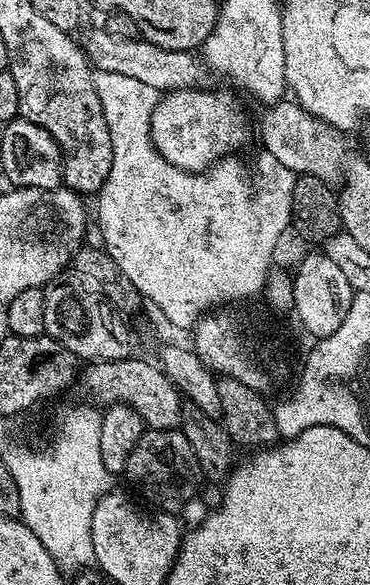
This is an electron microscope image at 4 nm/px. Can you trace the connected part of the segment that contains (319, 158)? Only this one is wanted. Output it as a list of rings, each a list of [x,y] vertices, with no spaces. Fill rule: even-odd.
[[[293,99],[275,101],[262,113],[262,149],[271,153],[291,175],[312,175],[327,183],[334,183],[342,176],[342,166],[348,155],[347,134],[327,124],[303,109]]]

